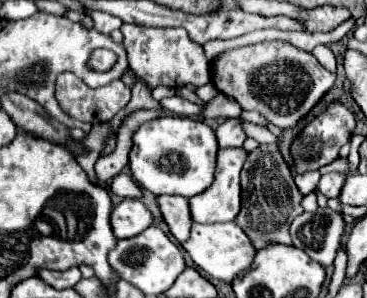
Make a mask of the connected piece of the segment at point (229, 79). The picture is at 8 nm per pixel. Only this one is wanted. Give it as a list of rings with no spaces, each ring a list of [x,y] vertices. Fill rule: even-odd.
[[[259,42],[259,44],[249,44],[243,48],[227,50],[213,62],[211,76],[213,76],[213,84],[217,86],[217,90],[235,98],[241,110],[257,110],[271,124],[279,128],[293,128],[299,120],[303,120],[321,102],[321,98],[329,92],[329,88],[335,82],[335,74],[327,72],[311,52],[299,50],[289,42]]]

